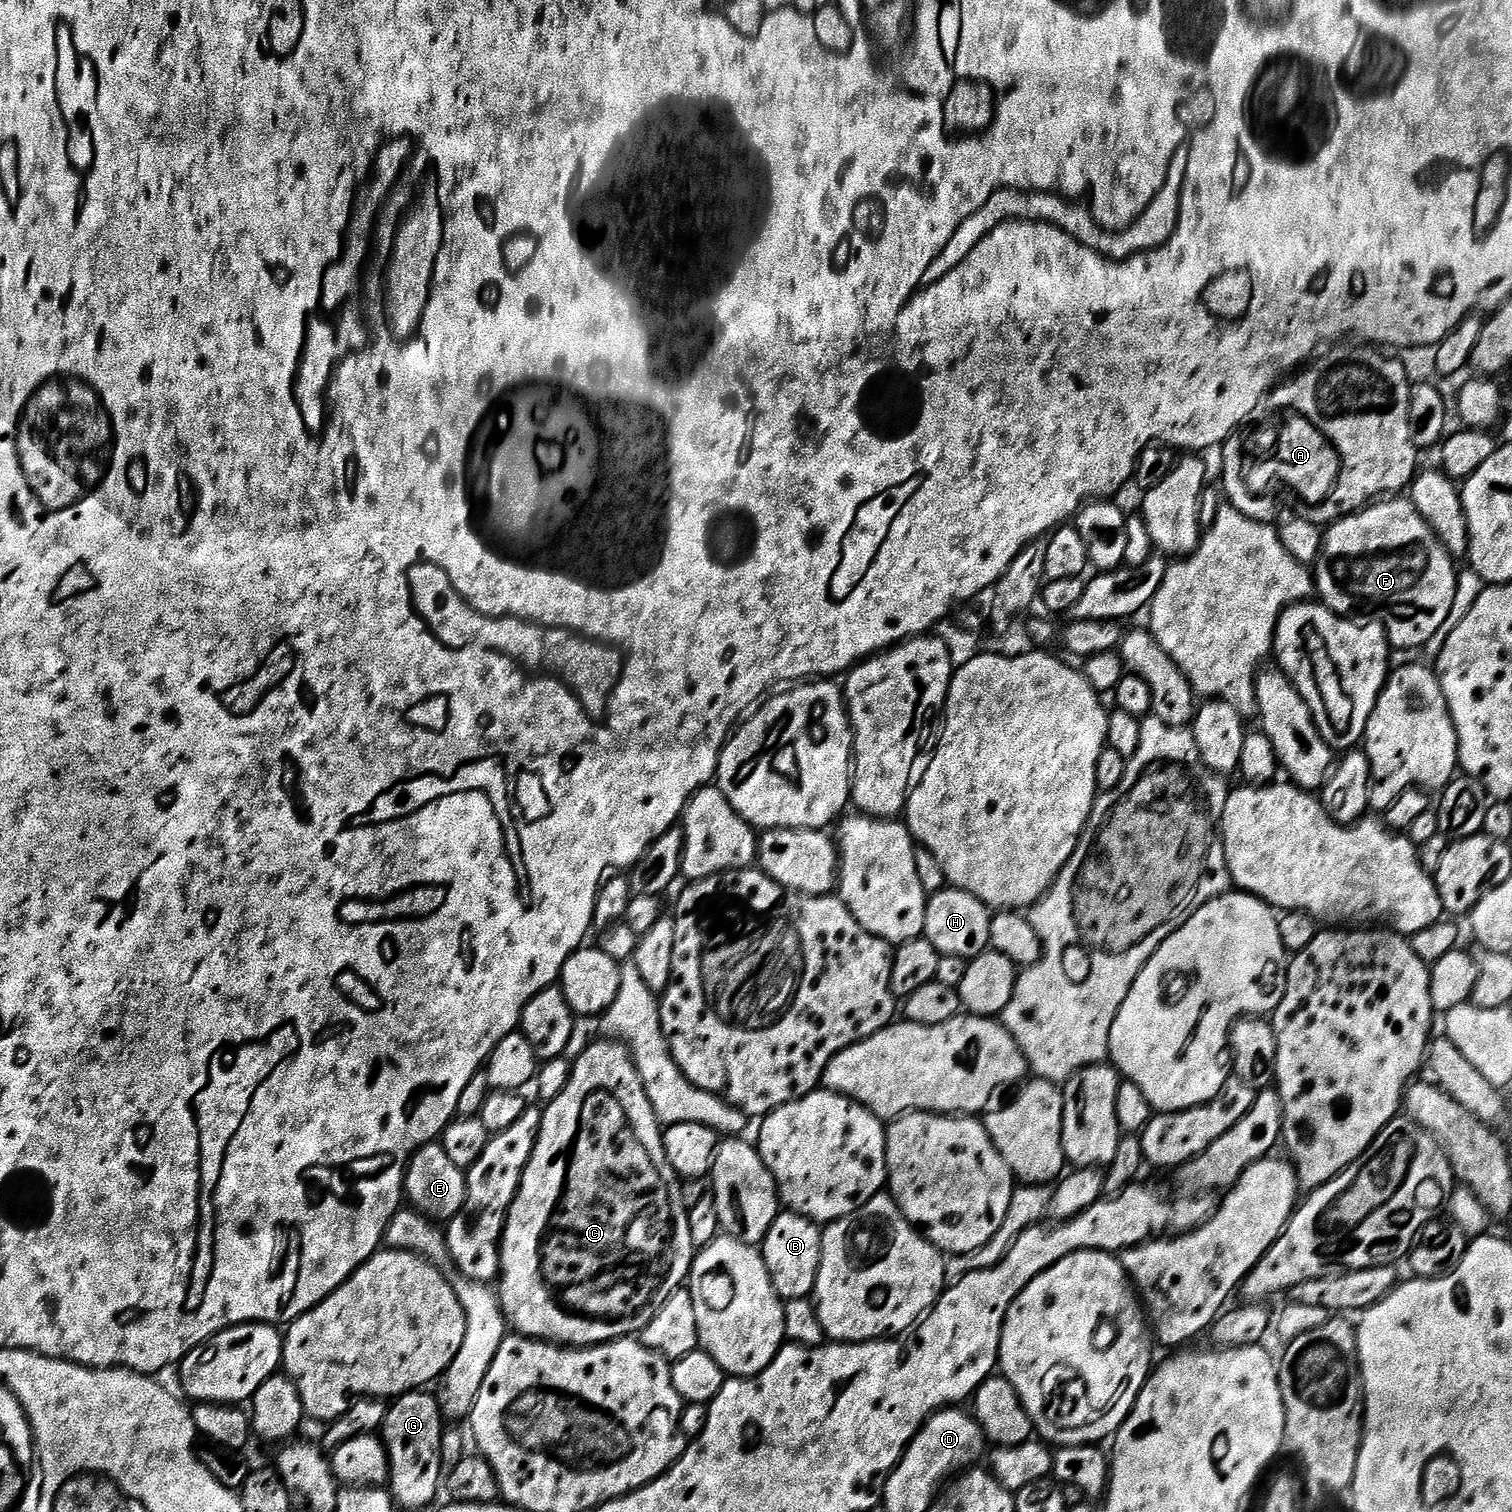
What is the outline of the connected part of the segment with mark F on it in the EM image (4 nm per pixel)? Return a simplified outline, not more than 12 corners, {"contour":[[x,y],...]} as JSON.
{"contour":[[1410,499],[1327,525],[1319,603],[1420,650],[1456,564]]}

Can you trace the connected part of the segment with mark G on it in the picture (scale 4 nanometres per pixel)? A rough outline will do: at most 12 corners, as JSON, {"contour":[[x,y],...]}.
{"contour":[[428,1390],[388,1404],[382,1439],[399,1507],[442,1488],[442,1413]]}

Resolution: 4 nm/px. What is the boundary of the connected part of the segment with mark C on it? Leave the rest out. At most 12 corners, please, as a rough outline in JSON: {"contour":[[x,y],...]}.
{"contour":[[628,1048],[547,1101],[500,1243],[521,1336],[635,1337],[685,1287]]}

